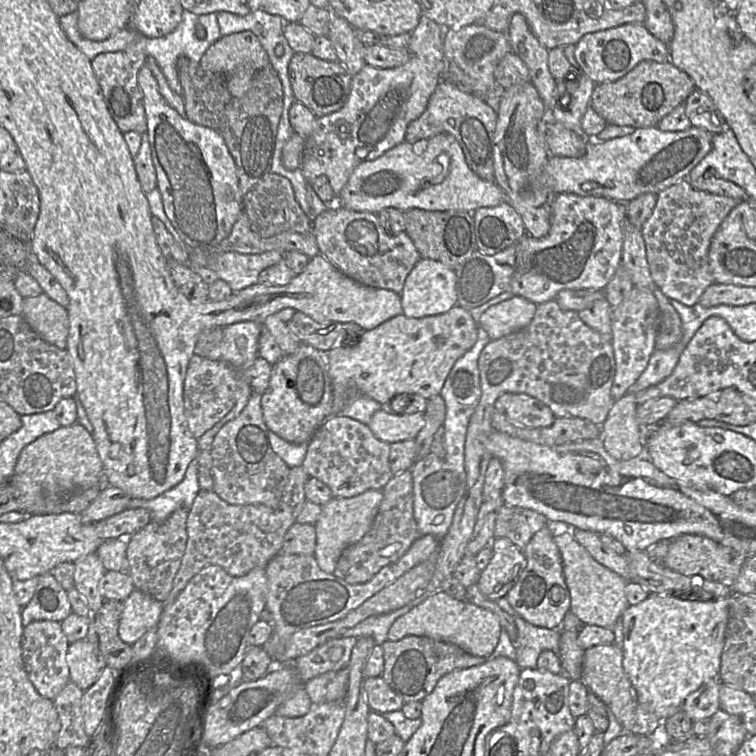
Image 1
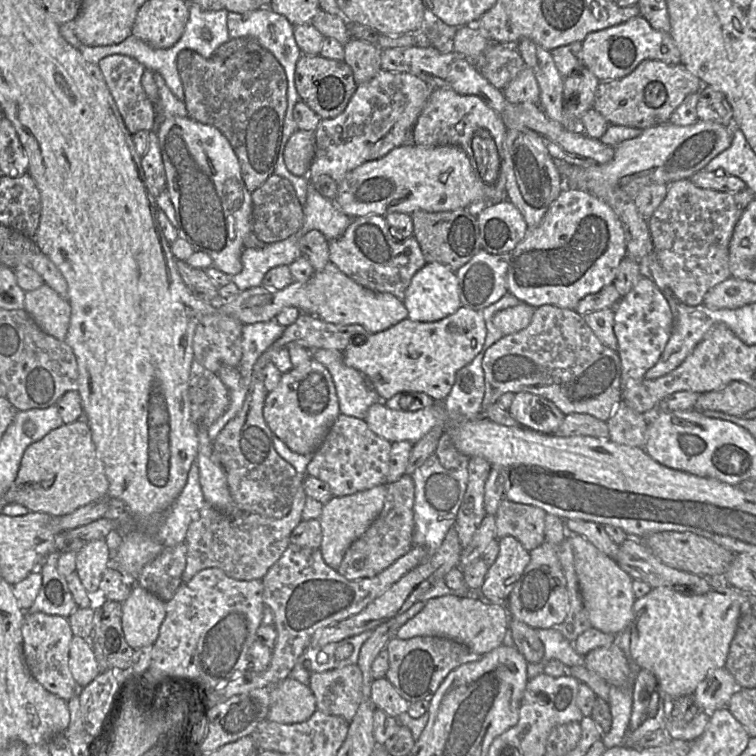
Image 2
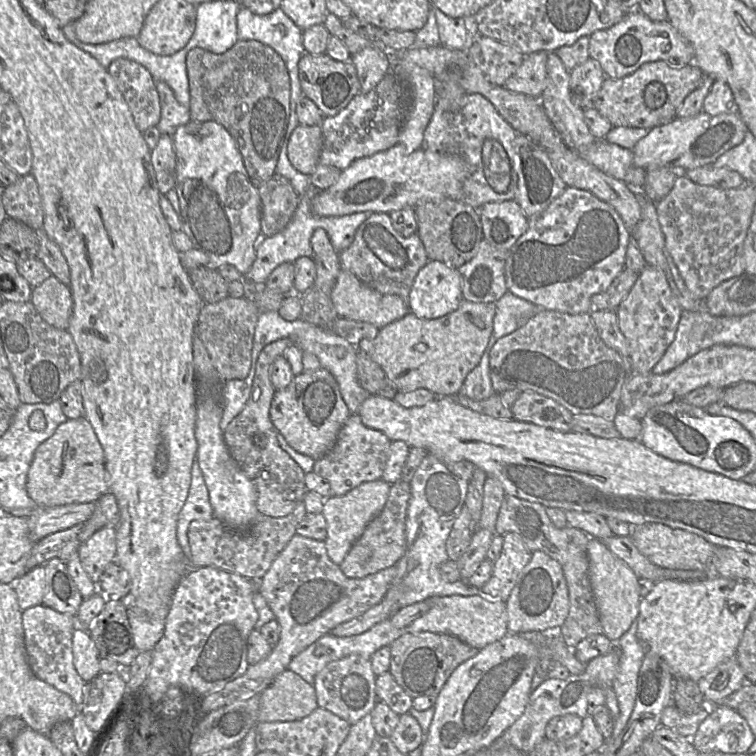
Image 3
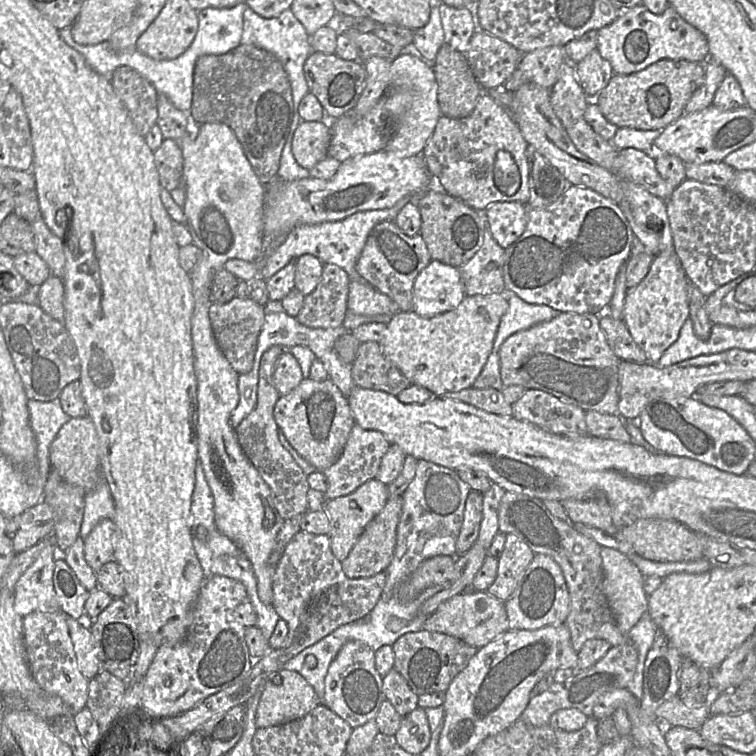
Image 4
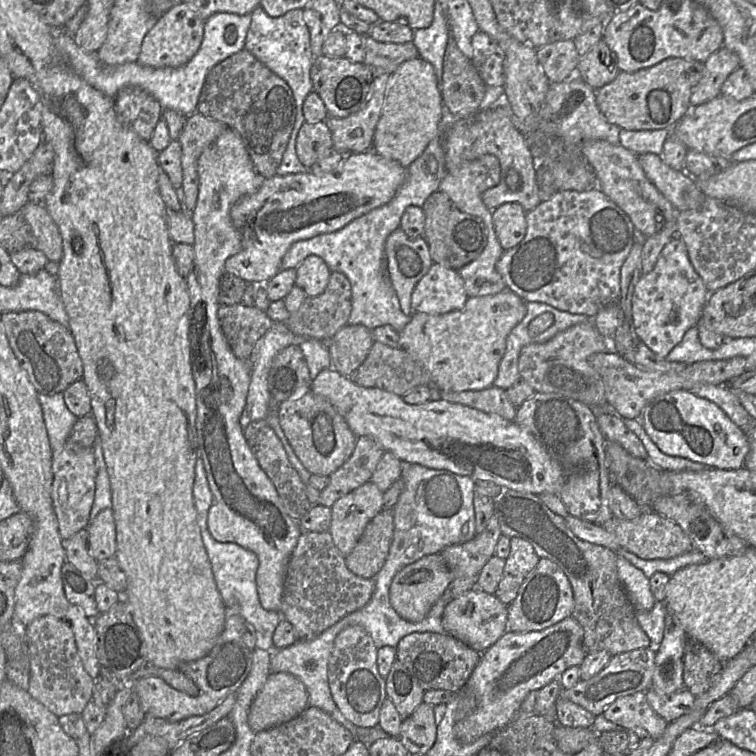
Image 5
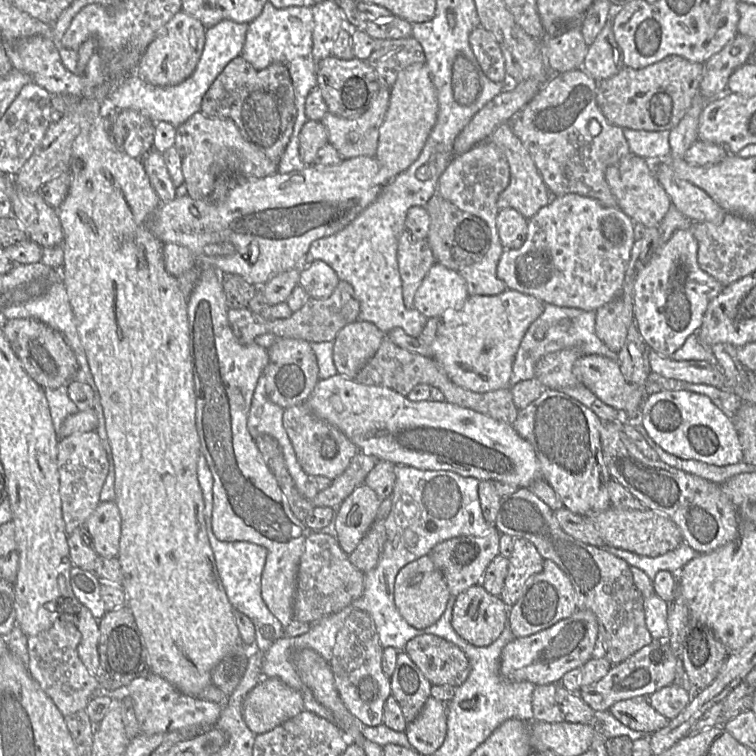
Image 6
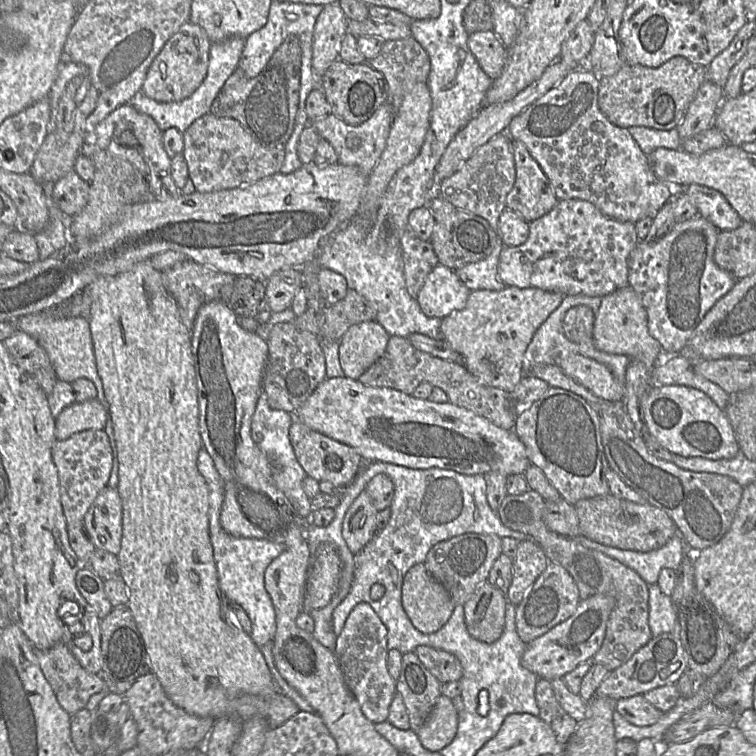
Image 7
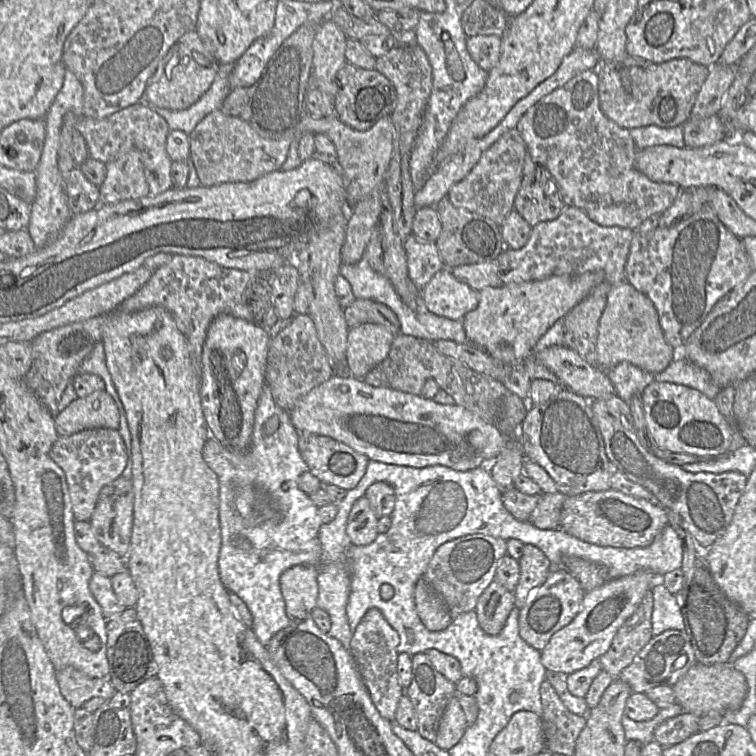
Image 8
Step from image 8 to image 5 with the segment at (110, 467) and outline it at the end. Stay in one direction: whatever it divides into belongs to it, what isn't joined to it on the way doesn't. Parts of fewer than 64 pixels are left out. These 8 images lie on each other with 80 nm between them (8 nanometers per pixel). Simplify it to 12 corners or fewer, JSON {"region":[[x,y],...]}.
{"region":[[64,446],[52,467],[59,534],[87,528],[95,495],[93,447]]}

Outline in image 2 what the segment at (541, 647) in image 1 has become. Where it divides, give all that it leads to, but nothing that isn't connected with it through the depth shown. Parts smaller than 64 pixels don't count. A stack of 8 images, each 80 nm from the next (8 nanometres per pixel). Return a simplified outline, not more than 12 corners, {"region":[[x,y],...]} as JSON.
{"region":[[534,628],[544,646],[538,663],[528,663],[529,679],[552,659],[568,669],[583,665],[573,643],[553,628]]}

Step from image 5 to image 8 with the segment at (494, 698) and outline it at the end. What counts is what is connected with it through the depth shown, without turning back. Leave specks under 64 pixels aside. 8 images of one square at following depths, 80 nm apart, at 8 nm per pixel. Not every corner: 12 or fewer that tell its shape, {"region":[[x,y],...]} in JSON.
{"region":[[649,571],[586,593],[541,651],[569,675],[605,654],[656,585]]}

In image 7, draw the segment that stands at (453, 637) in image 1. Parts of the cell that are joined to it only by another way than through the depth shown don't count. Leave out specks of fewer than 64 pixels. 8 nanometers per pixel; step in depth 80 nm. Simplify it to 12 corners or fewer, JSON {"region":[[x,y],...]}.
{"region":[[483,582],[464,602],[469,634],[495,642],[506,594]]}

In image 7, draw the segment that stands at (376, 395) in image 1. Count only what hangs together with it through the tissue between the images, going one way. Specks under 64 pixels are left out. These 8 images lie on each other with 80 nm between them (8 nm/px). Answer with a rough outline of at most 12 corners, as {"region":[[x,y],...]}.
{"region":[[471,291],[441,338],[479,381],[512,393],[533,335],[563,299]]}

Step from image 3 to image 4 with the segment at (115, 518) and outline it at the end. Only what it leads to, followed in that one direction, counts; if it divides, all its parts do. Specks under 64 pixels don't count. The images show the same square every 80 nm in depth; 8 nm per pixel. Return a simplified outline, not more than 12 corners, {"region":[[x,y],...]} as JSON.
{"region":[[107,481],[85,494],[79,536],[85,539],[104,518],[114,521]]}

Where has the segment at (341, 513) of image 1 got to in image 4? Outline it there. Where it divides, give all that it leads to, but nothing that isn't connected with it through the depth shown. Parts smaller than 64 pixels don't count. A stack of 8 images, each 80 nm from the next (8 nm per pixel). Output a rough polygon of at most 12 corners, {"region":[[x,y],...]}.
{"region":[[373,478],[325,502],[330,548],[347,558],[383,510],[388,486]]}

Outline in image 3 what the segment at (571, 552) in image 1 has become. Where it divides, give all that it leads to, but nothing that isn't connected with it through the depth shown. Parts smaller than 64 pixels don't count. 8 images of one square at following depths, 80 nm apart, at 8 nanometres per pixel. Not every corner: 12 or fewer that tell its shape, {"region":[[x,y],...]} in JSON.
{"region":[[590,538],[590,586],[603,634],[616,643],[638,617],[639,578]]}

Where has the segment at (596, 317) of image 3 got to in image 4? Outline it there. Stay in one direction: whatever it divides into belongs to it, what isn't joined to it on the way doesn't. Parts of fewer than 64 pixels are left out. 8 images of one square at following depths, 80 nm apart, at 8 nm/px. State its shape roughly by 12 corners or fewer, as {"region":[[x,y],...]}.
{"region":[[599,315],[607,343],[621,360],[646,363],[622,319]]}

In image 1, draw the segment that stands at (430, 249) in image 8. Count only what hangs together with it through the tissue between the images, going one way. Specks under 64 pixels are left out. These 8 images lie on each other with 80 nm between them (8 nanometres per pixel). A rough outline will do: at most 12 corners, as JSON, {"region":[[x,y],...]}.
{"region":[[332,205],[311,221],[320,255],[401,294],[421,259],[377,214]]}

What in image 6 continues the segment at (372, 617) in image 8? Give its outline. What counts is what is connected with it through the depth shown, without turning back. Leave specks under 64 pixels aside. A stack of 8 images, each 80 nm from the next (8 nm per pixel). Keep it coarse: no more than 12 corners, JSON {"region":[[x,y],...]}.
{"region":[[355,610],[329,662],[344,705],[382,724],[391,695],[373,619]]}

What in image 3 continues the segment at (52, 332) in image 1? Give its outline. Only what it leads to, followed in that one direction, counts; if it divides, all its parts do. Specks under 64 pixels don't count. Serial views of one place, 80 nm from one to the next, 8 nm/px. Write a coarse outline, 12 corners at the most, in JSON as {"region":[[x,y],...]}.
{"region":[[51,275],[30,302],[46,323],[67,330],[69,286]]}

